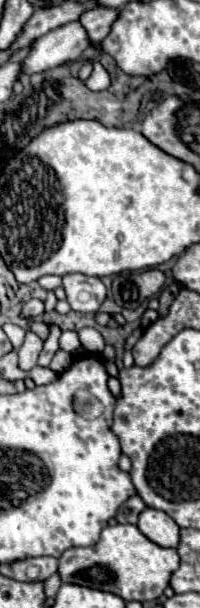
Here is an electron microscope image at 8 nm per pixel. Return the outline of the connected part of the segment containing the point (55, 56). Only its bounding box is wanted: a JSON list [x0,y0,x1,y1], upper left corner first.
[22,22,90,74]

